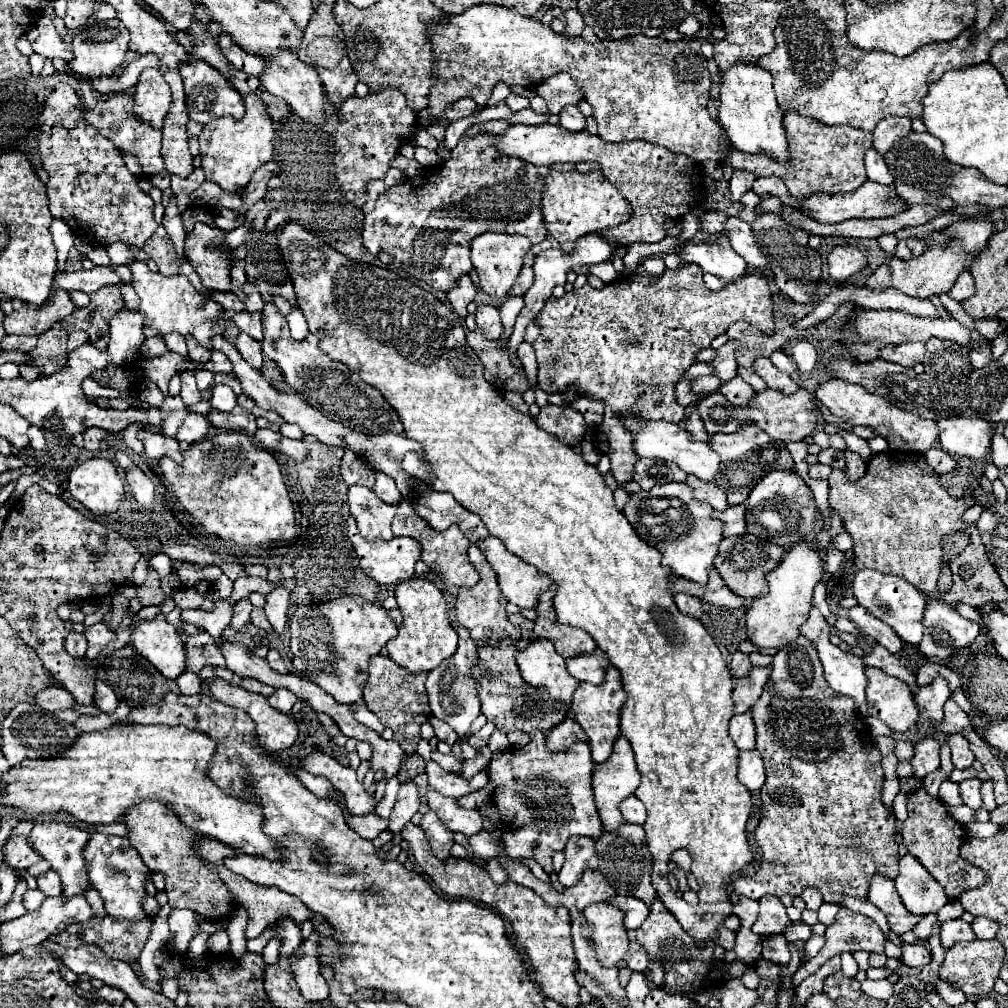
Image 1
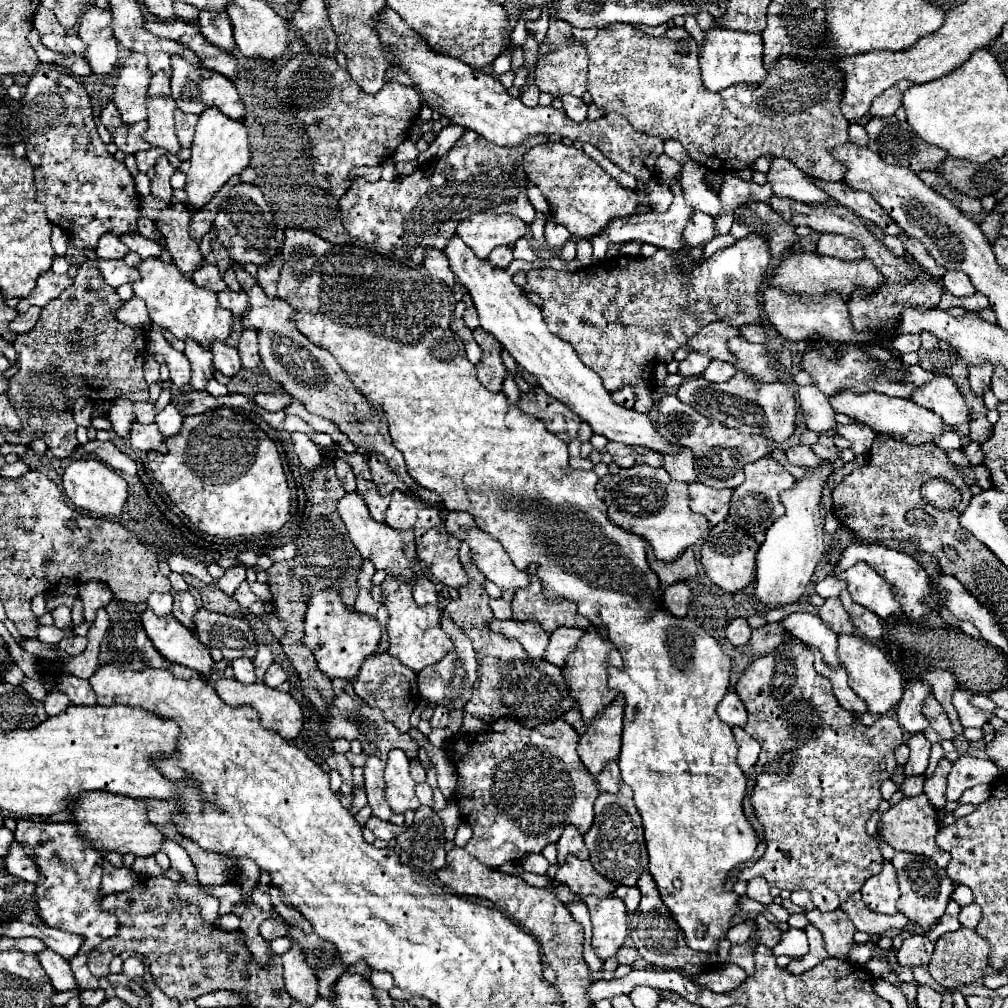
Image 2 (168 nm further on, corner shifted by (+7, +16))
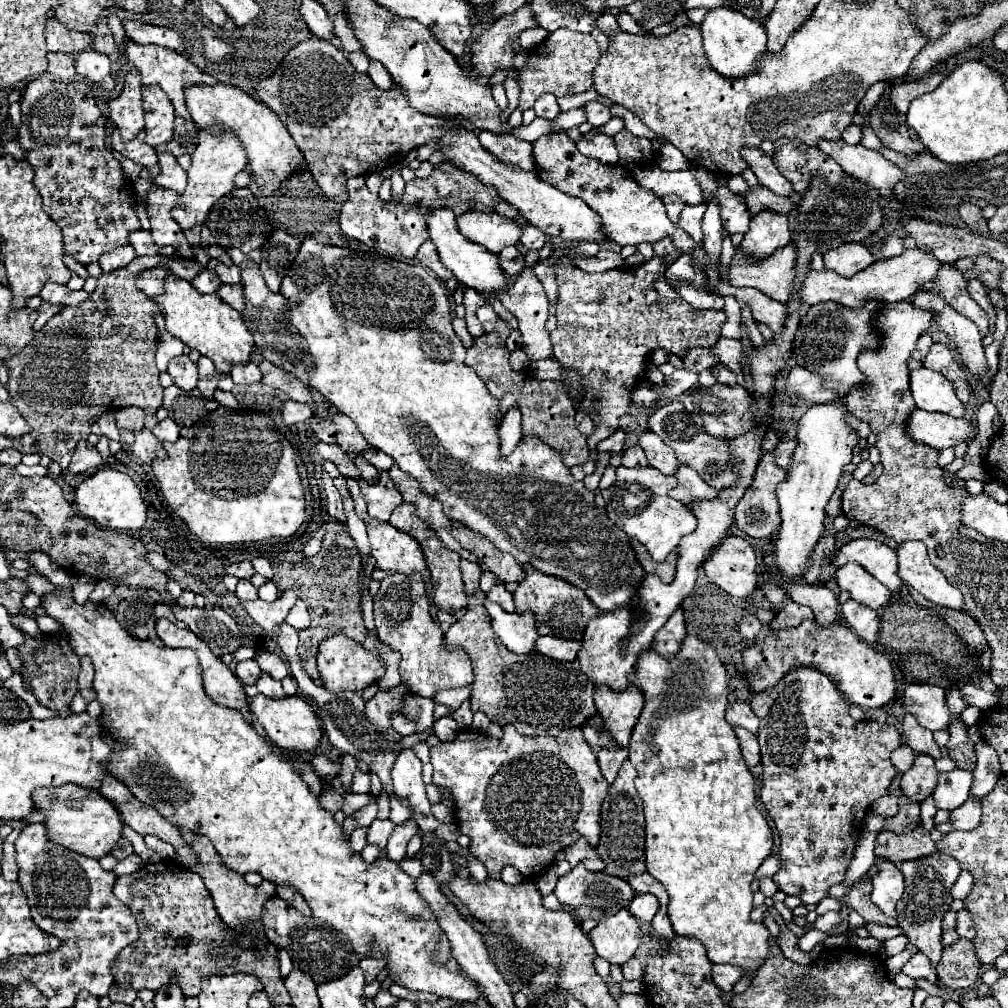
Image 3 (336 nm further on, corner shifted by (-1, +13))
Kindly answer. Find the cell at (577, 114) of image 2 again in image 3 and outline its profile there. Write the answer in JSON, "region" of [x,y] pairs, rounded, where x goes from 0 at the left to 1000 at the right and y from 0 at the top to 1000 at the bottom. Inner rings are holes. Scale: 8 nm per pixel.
{"region":[[[595,100],[581,102],[581,114],[583,114],[583,122],[587,122],[589,126],[597,126],[607,116],[605,114],[605,106],[603,104],[597,104]]]}

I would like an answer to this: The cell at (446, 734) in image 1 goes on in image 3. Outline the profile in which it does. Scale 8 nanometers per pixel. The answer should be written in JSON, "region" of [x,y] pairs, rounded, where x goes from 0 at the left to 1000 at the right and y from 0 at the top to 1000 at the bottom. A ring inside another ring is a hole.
{"region":[[[438,711],[438,713],[435,713],[431,717],[431,727],[435,729],[437,735],[448,735],[448,733],[452,733],[454,725],[456,725],[454,717],[448,711]]]}

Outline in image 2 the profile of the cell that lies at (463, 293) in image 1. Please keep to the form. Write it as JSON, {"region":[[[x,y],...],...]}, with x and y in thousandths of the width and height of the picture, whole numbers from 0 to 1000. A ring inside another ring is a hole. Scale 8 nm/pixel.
{"region":[[[425,248],[421,250],[421,266],[437,276],[438,280],[442,280],[446,286],[450,286],[450,270],[444,262],[444,254],[440,250],[433,250],[433,248]]]}

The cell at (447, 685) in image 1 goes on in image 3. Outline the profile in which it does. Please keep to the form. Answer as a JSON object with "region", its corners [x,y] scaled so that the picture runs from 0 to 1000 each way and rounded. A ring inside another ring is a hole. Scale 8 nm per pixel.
{"region":[[[345,475],[345,485],[347,485],[347,491],[351,495],[353,511],[363,519],[363,527],[365,527],[365,535],[367,535],[367,549],[375,557],[375,563],[381,564],[381,566],[393,564],[395,568],[403,568],[403,570],[407,570],[409,566],[423,568],[425,564],[423,564],[423,557],[421,557],[421,549],[417,547],[417,541],[407,531],[403,531],[401,527],[395,527],[387,519],[379,519],[379,517],[365,511],[363,497],[361,497],[361,493],[357,489],[357,483],[355,483],[355,475]]]}

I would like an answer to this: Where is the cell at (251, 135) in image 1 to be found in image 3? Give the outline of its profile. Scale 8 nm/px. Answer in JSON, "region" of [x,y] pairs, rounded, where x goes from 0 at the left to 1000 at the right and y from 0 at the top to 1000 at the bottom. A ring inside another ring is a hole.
{"region":[[[198,130],[196,142],[190,156],[190,164],[187,168],[187,184],[185,189],[179,193],[177,203],[171,207],[173,219],[183,227],[190,227],[194,223],[200,223],[206,215],[208,205],[222,195],[226,189],[232,188],[232,176],[244,166],[244,154],[238,138],[230,134],[230,130],[222,132],[210,132],[210,130]]]}

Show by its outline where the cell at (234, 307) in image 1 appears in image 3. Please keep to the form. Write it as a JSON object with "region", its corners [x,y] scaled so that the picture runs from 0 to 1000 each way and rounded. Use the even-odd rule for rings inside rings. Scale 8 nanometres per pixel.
{"region":[[[208,267],[198,269],[188,281],[190,281],[198,291],[214,291],[216,285],[220,283],[218,277],[216,277],[216,273],[214,273],[212,269],[208,269]]]}

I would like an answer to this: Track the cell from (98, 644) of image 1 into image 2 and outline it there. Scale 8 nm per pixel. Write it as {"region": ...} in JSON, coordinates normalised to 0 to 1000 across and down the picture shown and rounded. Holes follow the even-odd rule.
{"region":[[[94,575],[79,579],[77,581],[77,591],[83,599],[83,611],[85,611],[85,617],[89,621],[95,615],[95,605],[107,601],[109,595],[111,595],[111,587],[109,587],[107,579]]]}

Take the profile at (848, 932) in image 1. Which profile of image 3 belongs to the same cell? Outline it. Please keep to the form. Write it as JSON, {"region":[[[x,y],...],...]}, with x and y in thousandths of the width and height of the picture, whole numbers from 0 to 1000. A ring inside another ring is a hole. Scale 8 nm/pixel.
{"region":[[[857,872],[855,876],[849,876],[845,882],[843,882],[843,888],[841,888],[841,898],[851,904],[857,914],[867,914],[867,916],[873,916],[873,918],[883,918],[887,920],[889,918],[889,911],[879,910],[865,894],[863,894],[863,884],[865,884],[865,876],[861,872]]]}

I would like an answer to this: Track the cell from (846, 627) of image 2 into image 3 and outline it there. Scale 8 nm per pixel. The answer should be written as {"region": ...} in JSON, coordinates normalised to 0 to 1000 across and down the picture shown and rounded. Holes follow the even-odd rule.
{"region":[[[776,576],[774,582],[780,586],[780,590],[786,596],[804,602],[813,620],[821,620],[821,618],[829,616],[831,596],[829,596],[829,590],[821,582],[817,582],[817,580],[796,580],[796,578],[788,578],[788,576]]]}

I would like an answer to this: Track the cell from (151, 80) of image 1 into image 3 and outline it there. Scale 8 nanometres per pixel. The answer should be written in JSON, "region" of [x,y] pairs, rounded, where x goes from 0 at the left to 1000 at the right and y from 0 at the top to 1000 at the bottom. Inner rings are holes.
{"region":[[[131,68],[125,74],[121,92],[107,104],[107,118],[111,120],[113,126],[119,128],[121,140],[131,140],[143,128],[143,108],[139,92],[141,92],[139,72]]]}

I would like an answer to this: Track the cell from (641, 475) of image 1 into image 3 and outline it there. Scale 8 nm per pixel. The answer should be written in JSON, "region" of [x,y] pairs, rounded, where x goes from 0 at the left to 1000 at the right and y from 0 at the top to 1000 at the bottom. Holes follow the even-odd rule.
{"region":[[[625,443],[625,445],[621,445],[619,449],[617,449],[619,453],[617,453],[617,461],[619,463],[641,463],[643,461],[643,457],[641,457],[641,451],[639,451],[639,447],[635,447],[635,443]]]}

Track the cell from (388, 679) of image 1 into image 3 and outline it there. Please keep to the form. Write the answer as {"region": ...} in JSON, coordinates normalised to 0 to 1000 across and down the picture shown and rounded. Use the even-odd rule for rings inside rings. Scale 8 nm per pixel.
{"region":[[[401,678],[391,684],[391,686],[375,686],[361,703],[361,709],[365,715],[377,719],[377,721],[387,721],[387,707],[397,705],[399,701],[399,689],[405,688]]]}

